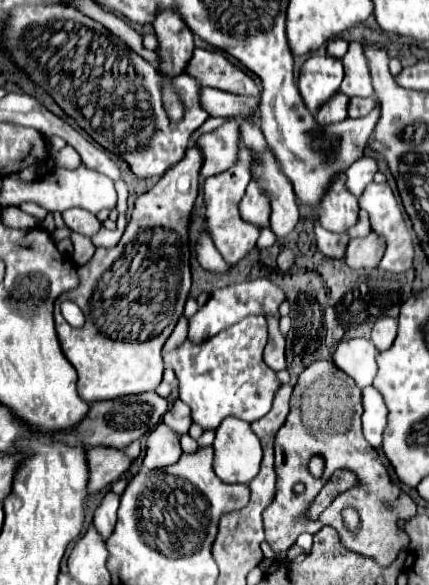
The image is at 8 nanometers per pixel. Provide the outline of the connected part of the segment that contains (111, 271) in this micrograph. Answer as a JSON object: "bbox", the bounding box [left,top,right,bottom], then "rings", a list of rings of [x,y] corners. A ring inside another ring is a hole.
{"bbox":[54,148,202,402],"rings":[[[190,148],[186,156],[172,166],[160,182],[146,194],[136,198],[132,218],[126,224],[124,236],[114,248],[96,248],[92,260],[78,268],[80,286],[76,290],[64,292],[58,296],[54,304],[54,320],[56,332],[62,346],[64,356],[74,364],[78,372],[78,396],[86,402],[94,400],[110,400],[128,394],[142,394],[156,390],[162,382],[162,346],[174,330],[178,318],[184,312],[184,302],[190,290],[190,214],[194,208],[194,200],[198,196],[198,176],[202,166],[202,154],[198,148]],[[102,292],[116,292],[114,298],[104,298]],[[72,300],[80,308],[84,308],[86,324],[82,328],[72,328],[60,314],[60,302]]]}

